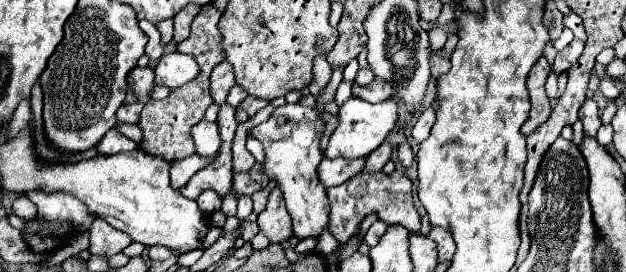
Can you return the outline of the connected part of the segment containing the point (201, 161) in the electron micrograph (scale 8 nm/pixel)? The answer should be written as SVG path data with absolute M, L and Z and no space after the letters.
M219 151L212 157L204 158L194 153L194 155L186 157L186 159L174 161L174 163L172 163L172 167L170 167L172 187L174 187L174 189L184 187L184 185L188 183L188 179L190 179L194 173L198 173L198 171L200 171L200 169L204 169L204 167L208 167L208 165L212 163L218 155Z

